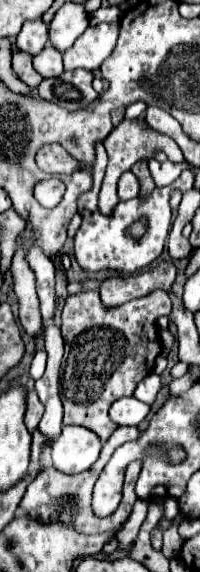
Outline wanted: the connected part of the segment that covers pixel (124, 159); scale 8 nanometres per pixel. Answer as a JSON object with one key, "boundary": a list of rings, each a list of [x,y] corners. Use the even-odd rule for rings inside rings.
{"boundary":[[[133,118],[133,120],[123,120],[109,136],[107,140],[103,140],[103,146],[109,154],[109,164],[107,164],[107,172],[105,172],[105,178],[103,178],[103,186],[101,186],[101,192],[99,192],[99,208],[103,214],[111,214],[113,206],[119,202],[119,196],[117,196],[117,180],[123,172],[127,172],[135,162],[139,160],[151,160],[155,156],[155,152],[165,152],[167,158],[171,162],[183,162],[183,154],[181,154],[181,148],[165,134],[161,132],[155,132],[143,118]]]}

